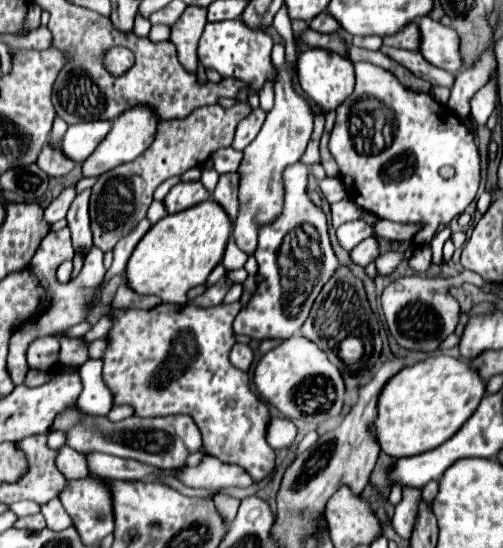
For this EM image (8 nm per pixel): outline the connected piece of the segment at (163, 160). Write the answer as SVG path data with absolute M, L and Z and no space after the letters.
M248 93L238 95L238 105L230 109L224 109L220 105L198 107L198 111L192 111L184 119L160 121L154 143L138 159L118 165L112 171L100 175L98 183L94 185L94 195L90 199L94 245L100 247L104 253L112 251L114 245L146 217L154 189L162 181L172 175L180 175L196 165L204 165L208 161L208 155L212 155L216 149L230 147L238 121L252 111L246 105L246 97Z

